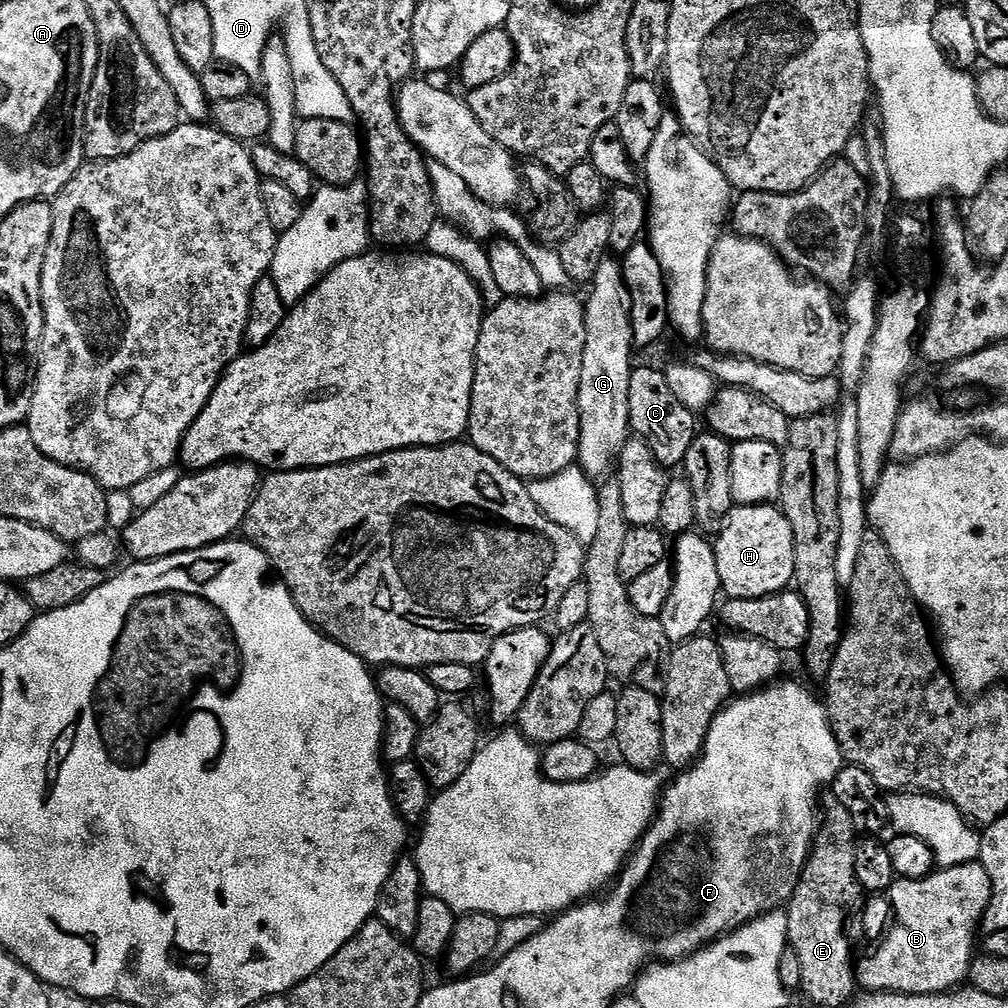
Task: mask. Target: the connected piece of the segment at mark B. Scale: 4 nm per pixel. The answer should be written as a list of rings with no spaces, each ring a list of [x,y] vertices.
[[[979,862],[954,866],[953,868],[940,868],[921,880],[905,880],[898,878],[885,892],[875,893],[875,895],[865,903],[862,913],[862,921],[864,920],[864,949],[862,949],[861,952],[859,949],[858,955],[854,960],[857,985],[859,985],[861,989],[867,990],[872,994],[877,992],[901,992],[903,996],[937,996],[939,992],[951,992],[959,989],[961,985],[969,979],[971,964],[978,952],[976,928],[978,932],[984,918],[984,911],[990,902],[991,893],[992,883],[990,882],[990,874],[986,874],[986,870]]]

